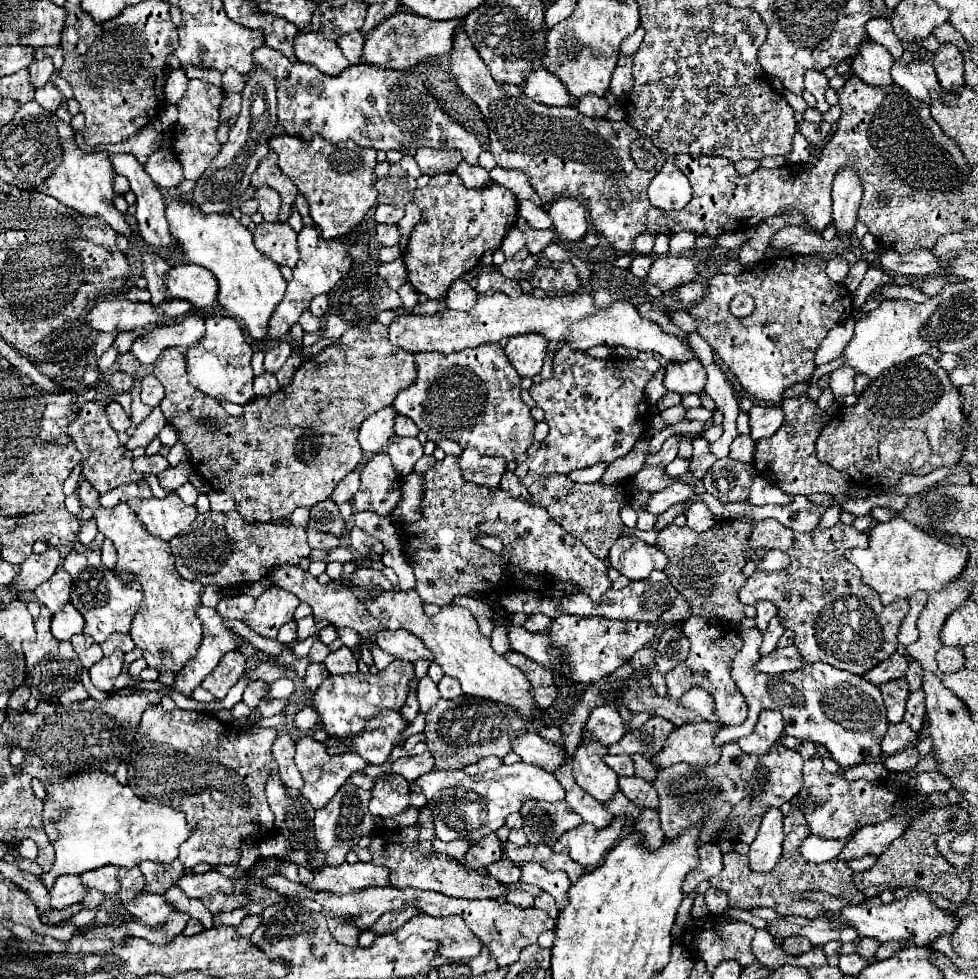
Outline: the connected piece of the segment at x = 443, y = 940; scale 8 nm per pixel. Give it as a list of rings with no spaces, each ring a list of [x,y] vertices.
[[[419,914],[395,930],[395,936],[401,942],[411,934],[423,936],[425,940],[433,940],[437,944],[437,954],[449,960],[477,956],[483,948],[481,940],[477,940],[477,936],[465,926],[461,916],[433,918]]]

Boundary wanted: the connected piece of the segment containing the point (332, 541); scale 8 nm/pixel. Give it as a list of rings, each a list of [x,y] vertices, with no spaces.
[[[307,528],[309,532],[309,546],[311,548],[317,548],[317,550],[333,550],[339,546],[339,538],[329,534],[329,532],[321,532],[321,530],[313,530],[313,528]]]

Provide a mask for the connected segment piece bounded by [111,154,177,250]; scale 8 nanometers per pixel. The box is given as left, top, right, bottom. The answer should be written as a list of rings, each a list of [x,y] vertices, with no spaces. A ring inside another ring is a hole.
[[[111,154],[111,164],[117,174],[123,174],[129,180],[131,190],[137,196],[135,218],[139,222],[139,232],[143,240],[149,246],[177,250],[177,244],[173,244],[169,224],[165,218],[163,196],[149,178],[149,174],[145,172],[145,168],[131,154]]]

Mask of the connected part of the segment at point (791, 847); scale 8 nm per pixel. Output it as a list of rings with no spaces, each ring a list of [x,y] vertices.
[[[793,806],[789,816],[785,816],[785,840],[783,840],[783,854],[777,866],[771,872],[757,874],[749,868],[747,856],[739,856],[737,852],[729,852],[723,856],[723,870],[719,876],[711,878],[711,886],[721,888],[729,894],[729,906],[751,910],[751,908],[773,908],[783,916],[803,916],[803,918],[817,918],[821,916],[821,904],[813,904],[811,900],[803,900],[803,892],[827,892],[831,896],[849,900],[849,904],[861,904],[865,896],[853,884],[853,870],[847,866],[845,860],[829,860],[829,862],[807,862],[801,854],[801,844],[809,836],[809,826],[805,824],[805,816],[801,808]]]

